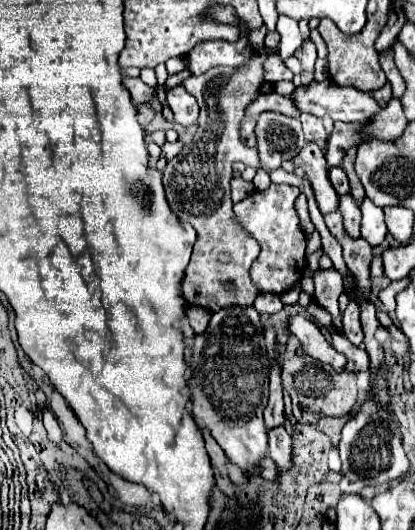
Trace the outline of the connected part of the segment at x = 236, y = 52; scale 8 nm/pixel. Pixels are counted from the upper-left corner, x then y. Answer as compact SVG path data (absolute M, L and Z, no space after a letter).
M242 35L236 43L202 41L186 55L186 59L188 59L188 69L192 71L192 75L202 75L204 71L216 65L240 67L244 61L248 61L252 53L254 49L248 43L248 37Z

